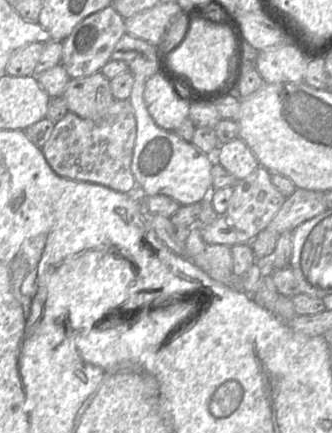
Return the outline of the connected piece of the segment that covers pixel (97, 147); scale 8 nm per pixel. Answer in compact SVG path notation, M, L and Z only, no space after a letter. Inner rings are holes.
M117 101L99 121L83 119L70 111L58 121L42 153L60 177L99 184L125 194L139 194L131 171L136 140L136 119L129 101Z

